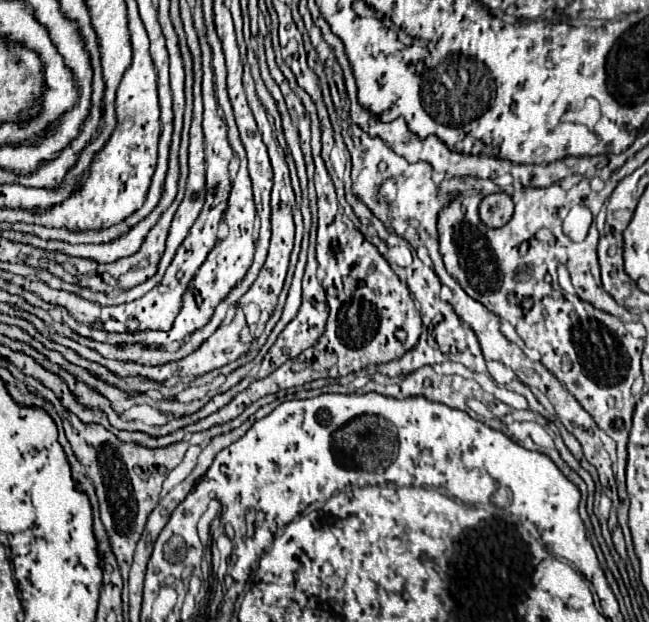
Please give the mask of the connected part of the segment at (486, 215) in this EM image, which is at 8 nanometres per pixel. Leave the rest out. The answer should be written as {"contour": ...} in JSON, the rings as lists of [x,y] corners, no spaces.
{"contour":[[[505,192],[489,194],[479,204],[479,216],[487,228],[501,228],[513,216],[513,200]]]}

